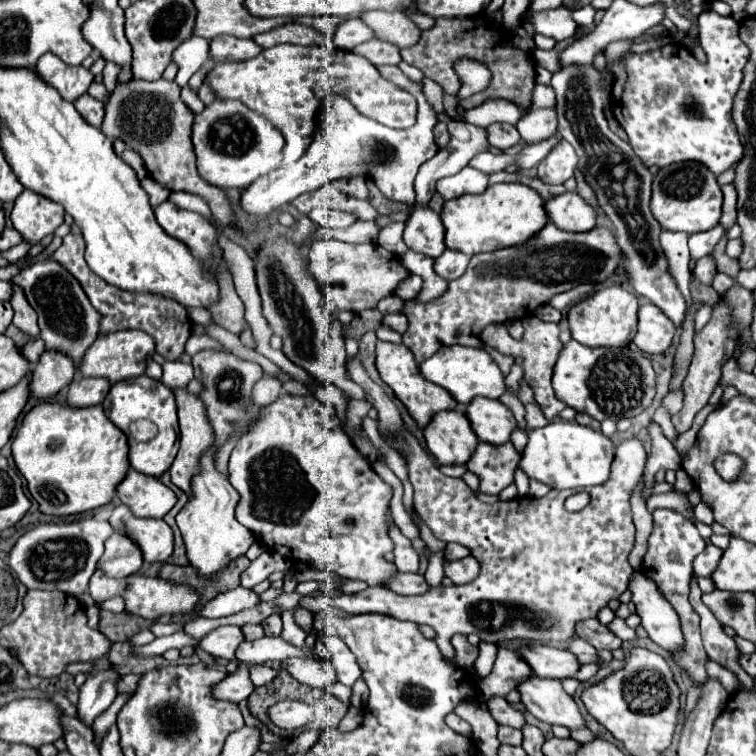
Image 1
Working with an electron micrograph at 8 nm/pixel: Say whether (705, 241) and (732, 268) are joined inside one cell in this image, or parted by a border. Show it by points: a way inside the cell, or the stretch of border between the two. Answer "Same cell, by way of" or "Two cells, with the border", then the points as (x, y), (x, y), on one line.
Two cells, with the border (712, 253), (714, 251), (714, 248), (716, 247), (716, 244), (722, 239), (722, 236), (726, 232)

